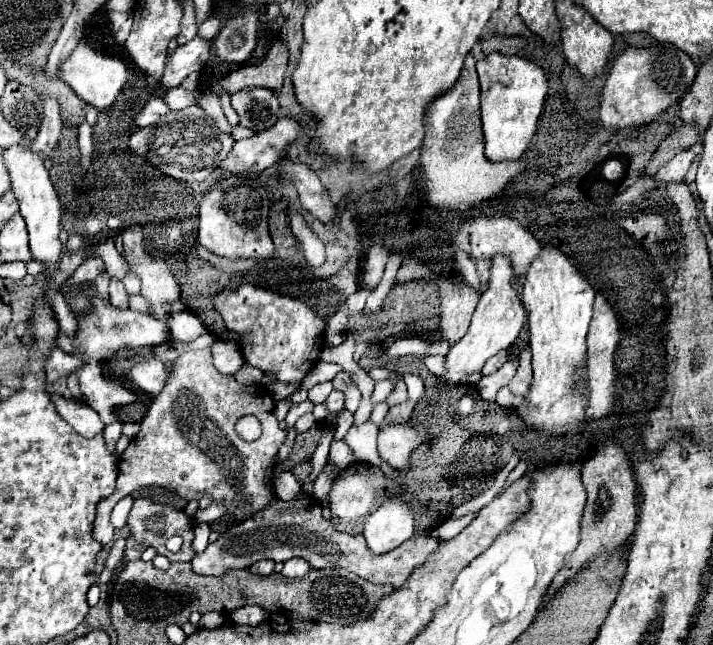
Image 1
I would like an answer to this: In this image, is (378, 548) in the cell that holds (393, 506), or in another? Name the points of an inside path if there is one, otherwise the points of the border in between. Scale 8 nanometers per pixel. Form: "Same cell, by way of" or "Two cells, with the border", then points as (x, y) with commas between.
Same cell, by way of (381, 527)

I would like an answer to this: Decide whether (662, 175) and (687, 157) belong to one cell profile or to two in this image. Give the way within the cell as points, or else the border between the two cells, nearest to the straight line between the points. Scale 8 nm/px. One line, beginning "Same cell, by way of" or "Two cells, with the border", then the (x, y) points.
Same cell, by way of (679, 169)

